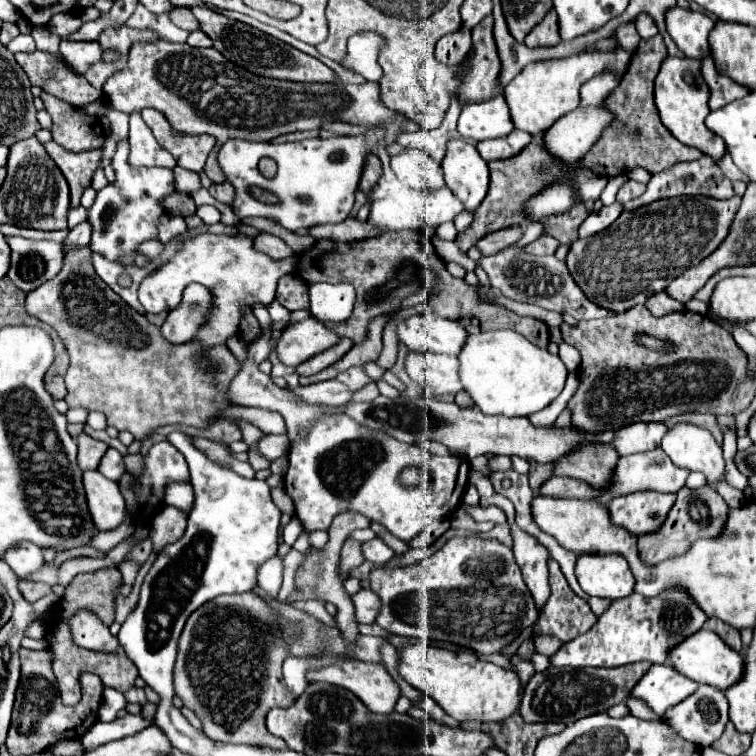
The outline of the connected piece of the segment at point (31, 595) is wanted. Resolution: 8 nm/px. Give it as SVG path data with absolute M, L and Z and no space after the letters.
M22 580L18 584L20 588L20 594L28 600L28 602L36 602L40 600L42 596L50 594L50 586L48 584L42 584L42 582L28 582L28 580Z

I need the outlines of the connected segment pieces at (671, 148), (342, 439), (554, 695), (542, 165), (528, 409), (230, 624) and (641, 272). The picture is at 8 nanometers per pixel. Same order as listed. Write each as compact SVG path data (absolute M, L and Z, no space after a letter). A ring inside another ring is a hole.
M656 34L652 40L642 40L636 52L632 54L632 62L628 66L622 84L618 84L604 100L604 106L614 114L614 120L610 122L610 126L606 126L606 130L602 130L602 136L582 160L586 168L592 170L596 176L612 178L618 174L626 174L638 166L648 170L650 174L658 174L674 166L676 162L690 162L702 156L700 150L680 144L670 134L670 130L660 122L652 92L654 92L654 78L664 58L666 58L666 46L660 34Z
M346 414L322 416L308 436L288 452L284 490L296 506L296 516L306 530L328 530L332 518L342 512L358 512L370 522L382 524L396 538L410 542L434 518L450 516L460 506L468 482L470 464L460 456L430 456L418 444L406 444L386 432L358 424ZM408 466L428 470L430 480L418 486L400 484L398 476Z
M634 662L618 668L556 668L536 672L534 680L524 688L520 714L526 722L566 722L606 712L610 706L624 702L640 678L648 672L650 662Z
M532 138L532 142L512 158L488 162L488 168L490 168L490 190L482 200L482 204L476 208L474 222L456 236L456 244L464 254L468 252L470 246L474 246L480 238L484 238L490 232L496 232L508 226L522 226L528 220L528 216L524 214L524 208L532 196L538 196L540 192L546 190L546 186L554 182L558 184L558 182L570 180L570 176L564 174L566 172L564 164L546 150L546 144L542 138Z
M492 330L468 334L458 354L458 376L474 404L486 414L530 416L548 406L564 388L568 370L562 360L538 348L514 330Z
M254 592L218 596L202 604L202 608L194 610L186 620L174 664L174 692L186 708L196 712L196 716L202 720L206 736L212 740L222 744L250 744L274 750L286 748L286 742L270 736L264 724L270 708L286 708L294 702L290 696L286 696L286 688L282 684L280 670L282 660L288 654L288 638L282 638L276 632L276 620L278 618L270 606Z
M674 196L640 206L632 212L622 212L608 230L576 240L566 256L566 266L590 302L614 314L622 314L636 304L644 304L684 270L710 256L726 238L738 204L738 196L728 200Z

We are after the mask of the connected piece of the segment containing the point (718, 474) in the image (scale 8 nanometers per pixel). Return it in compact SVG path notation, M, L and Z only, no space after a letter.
M676 424L662 440L662 450L670 456L674 466L688 472L702 472L708 486L726 480L726 464L722 448L714 436L694 424Z

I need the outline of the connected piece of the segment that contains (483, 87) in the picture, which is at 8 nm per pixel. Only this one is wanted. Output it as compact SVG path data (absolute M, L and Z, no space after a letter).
M486 16L482 24L472 28L472 52L466 60L468 72L462 80L462 92L458 100L486 100L502 94L500 86L500 56L496 42L490 42L486 36L494 36L494 16Z

